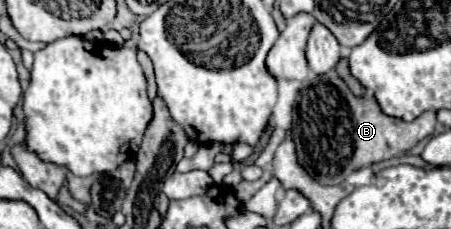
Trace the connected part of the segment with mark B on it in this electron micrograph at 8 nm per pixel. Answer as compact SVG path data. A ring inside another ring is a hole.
M334 71L316 77L314 85L306 91L306 97L296 103L292 133L300 163L322 185L338 185L346 181L352 171L398 157L400 153L412 149L418 141L434 133L434 111L426 111L410 123L394 119L382 113L376 99L356 97Z

